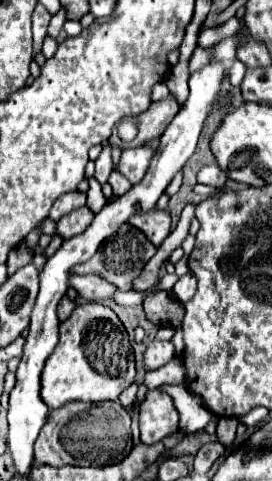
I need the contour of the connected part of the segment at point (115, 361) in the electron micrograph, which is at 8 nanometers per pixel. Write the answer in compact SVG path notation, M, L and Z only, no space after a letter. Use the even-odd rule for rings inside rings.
M88 302L76 306L70 318L60 322L60 340L46 360L40 396L50 408L60 408L72 400L118 400L122 390L134 382L134 374L134 352L120 318L108 306Z

